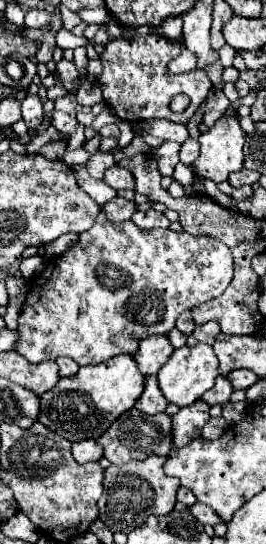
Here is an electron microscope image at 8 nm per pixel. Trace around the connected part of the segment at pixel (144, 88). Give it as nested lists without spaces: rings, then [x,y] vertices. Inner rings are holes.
[[[157,33],[139,35],[131,41],[115,39],[105,45],[105,51],[99,55],[103,63],[103,73],[99,75],[99,87],[103,91],[105,103],[111,111],[123,121],[145,121],[145,119],[167,119],[173,123],[187,125],[197,107],[205,101],[213,83],[207,73],[191,71],[183,75],[169,75],[165,71],[167,63],[175,59],[183,51],[183,45],[177,41],[169,41]],[[177,93],[187,93],[191,97],[191,105],[183,113],[173,113],[169,109],[169,101]]]

